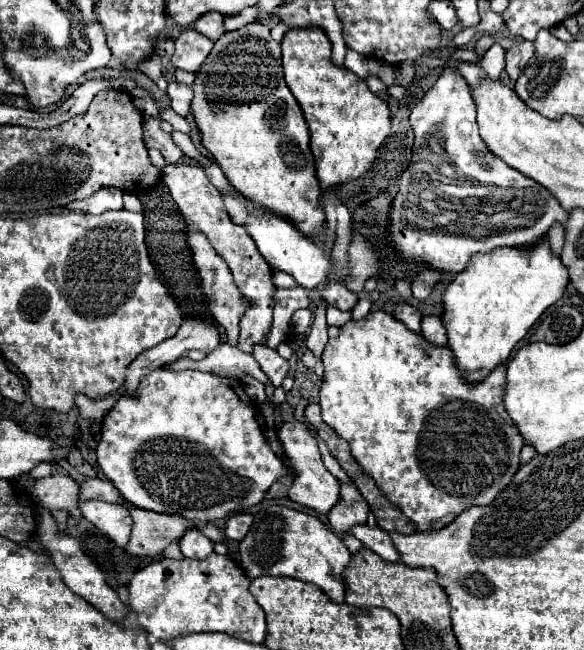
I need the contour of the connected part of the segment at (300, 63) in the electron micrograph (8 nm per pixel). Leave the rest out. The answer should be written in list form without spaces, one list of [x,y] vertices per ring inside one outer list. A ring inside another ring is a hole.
[[[288,29],[282,39],[282,67],[286,75],[286,83],[296,97],[296,101],[302,107],[304,119],[308,123],[310,131],[310,151],[316,161],[316,177],[320,181],[320,191],[330,191],[332,187],[340,187],[344,183],[350,183],[354,179],[364,177],[374,159],[378,147],[384,143],[384,139],[390,135],[390,109],[386,101],[382,101],[378,95],[374,95],[366,81],[354,75],[352,71],[344,67],[334,67],[330,61],[332,45],[324,31],[318,29]]]

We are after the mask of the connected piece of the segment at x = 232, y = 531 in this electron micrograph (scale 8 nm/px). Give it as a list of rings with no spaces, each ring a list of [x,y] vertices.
[[[234,513],[234,515],[228,519],[228,523],[226,523],[226,527],[224,527],[224,533],[226,533],[228,539],[240,541],[240,539],[248,533],[250,525],[252,525],[252,515],[250,515],[250,513]]]

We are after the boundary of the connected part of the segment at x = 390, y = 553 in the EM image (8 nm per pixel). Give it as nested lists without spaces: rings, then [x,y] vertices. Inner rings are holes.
[[[354,525],[352,531],[348,531],[350,535],[354,535],[358,541],[364,543],[364,547],[372,549],[374,553],[378,553],[382,559],[386,561],[400,561],[398,551],[394,547],[394,543],[390,543],[390,535],[386,531],[382,531],[380,527],[368,527],[368,525]]]

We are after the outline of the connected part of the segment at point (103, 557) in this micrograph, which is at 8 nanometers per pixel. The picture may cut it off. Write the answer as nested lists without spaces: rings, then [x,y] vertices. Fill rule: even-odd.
[[[82,531],[78,533],[78,539],[82,541],[82,551],[98,565],[106,583],[114,589],[118,585],[126,585],[130,577],[148,563],[148,557],[128,555],[100,531]]]

